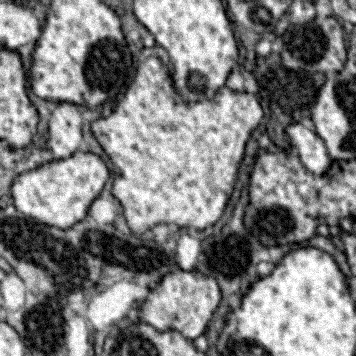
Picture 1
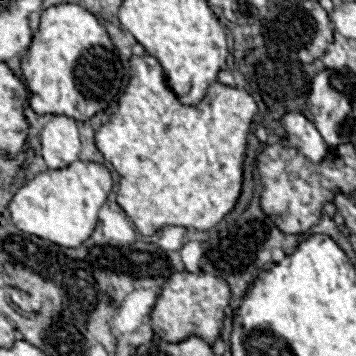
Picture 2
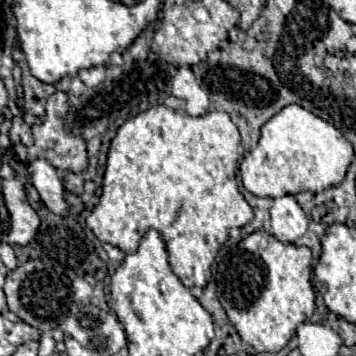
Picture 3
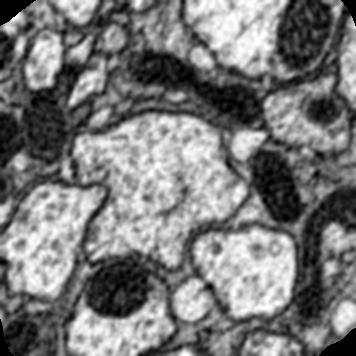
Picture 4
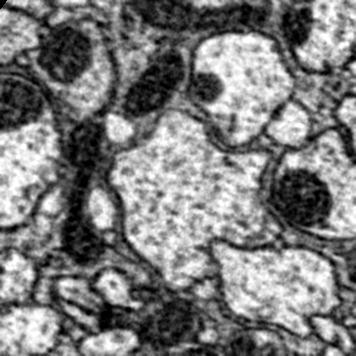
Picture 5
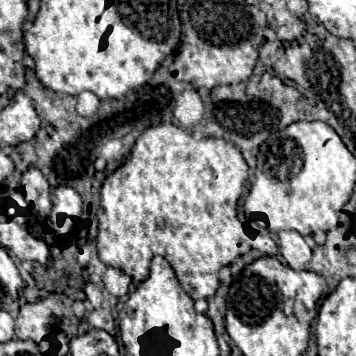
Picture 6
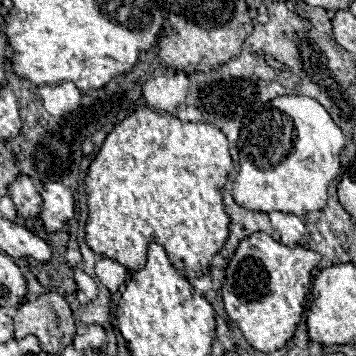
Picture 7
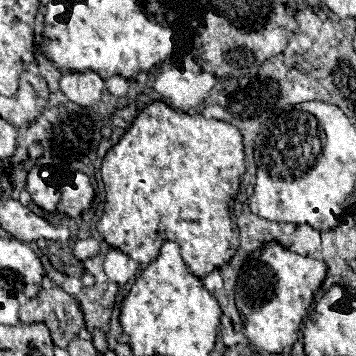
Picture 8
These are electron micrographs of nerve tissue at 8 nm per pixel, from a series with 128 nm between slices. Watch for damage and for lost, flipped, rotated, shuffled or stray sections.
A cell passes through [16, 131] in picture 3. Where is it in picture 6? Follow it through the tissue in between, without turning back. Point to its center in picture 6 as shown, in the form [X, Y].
[38, 190]

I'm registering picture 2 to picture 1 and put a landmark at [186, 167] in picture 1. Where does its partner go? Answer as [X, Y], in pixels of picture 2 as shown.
[184, 166]

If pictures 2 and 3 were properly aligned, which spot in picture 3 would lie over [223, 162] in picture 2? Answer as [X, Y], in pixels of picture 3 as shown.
[132, 172]

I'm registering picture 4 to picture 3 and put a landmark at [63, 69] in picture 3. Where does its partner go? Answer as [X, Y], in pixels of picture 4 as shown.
[195, 30]

